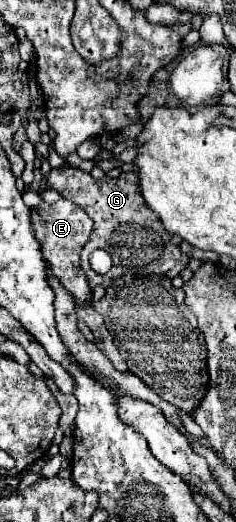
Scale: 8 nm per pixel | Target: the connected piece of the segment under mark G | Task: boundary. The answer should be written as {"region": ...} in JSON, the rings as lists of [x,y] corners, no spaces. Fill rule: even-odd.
{"region":[[[62,164],[48,172],[46,186],[48,190],[56,190],[60,196],[82,206],[86,214],[94,220],[92,236],[82,250],[82,270],[86,272],[92,290],[96,286],[110,288],[126,272],[160,274],[172,280],[186,268],[188,256],[180,250],[182,238],[166,232],[158,216],[150,212],[150,208],[146,208],[138,192],[138,178],[134,172],[122,172],[118,178],[104,176],[102,180],[96,180],[88,172],[82,172],[72,164]],[[96,248],[102,248],[112,256],[112,268],[106,274],[96,274],[90,268],[88,258]]]}

